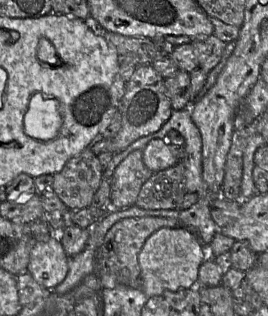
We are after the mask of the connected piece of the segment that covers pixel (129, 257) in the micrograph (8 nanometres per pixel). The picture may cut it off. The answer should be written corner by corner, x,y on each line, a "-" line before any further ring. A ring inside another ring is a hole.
163,217
125,218
116,222
106,233
103,243
103,258
111,275
118,283
128,287
141,288
141,270
138,255
146,240
161,228
185,228
179,221

